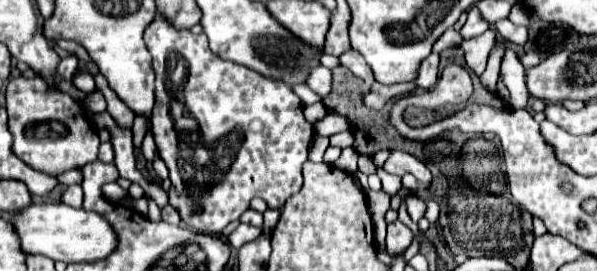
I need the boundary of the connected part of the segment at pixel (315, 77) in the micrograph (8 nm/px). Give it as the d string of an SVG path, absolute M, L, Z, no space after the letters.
M319 66L319 68L311 70L311 76L309 76L307 84L309 84L309 88L311 88L313 92L317 92L321 98L325 98L325 96L329 96L329 92L331 92L331 80L333 80L333 78L331 78L331 70Z

